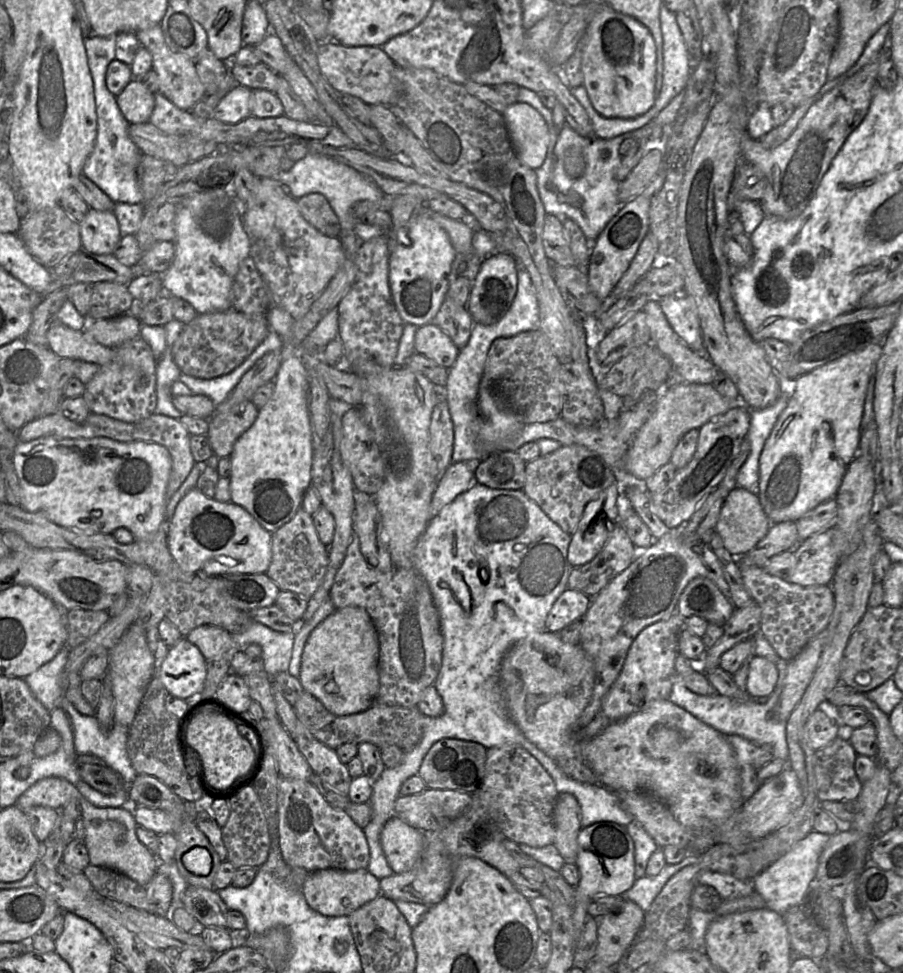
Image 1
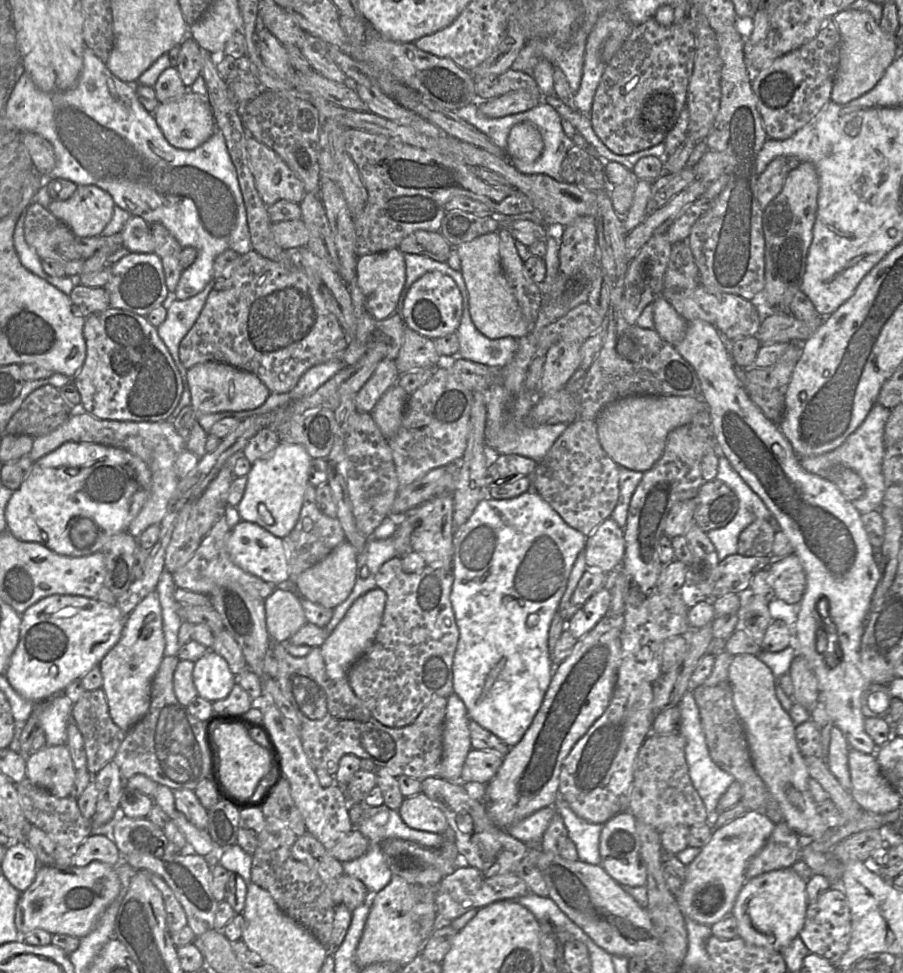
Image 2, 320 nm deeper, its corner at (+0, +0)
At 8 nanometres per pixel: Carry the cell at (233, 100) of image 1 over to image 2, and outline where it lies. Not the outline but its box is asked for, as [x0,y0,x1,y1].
[153,89,217,150]

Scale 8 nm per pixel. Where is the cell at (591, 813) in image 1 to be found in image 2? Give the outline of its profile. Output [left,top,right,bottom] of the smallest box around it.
[553,795,603,865]

